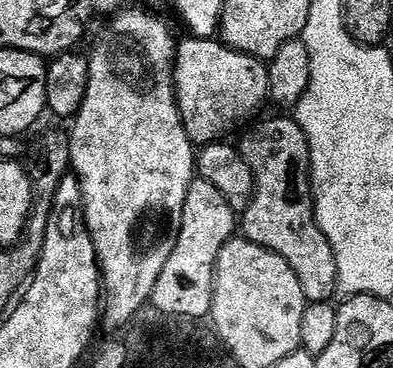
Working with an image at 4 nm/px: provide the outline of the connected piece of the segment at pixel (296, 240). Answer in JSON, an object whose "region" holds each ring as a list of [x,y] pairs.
{"region":[[[295,117],[268,118],[265,122],[259,122],[255,123],[257,126],[253,130],[245,129],[245,134],[238,141],[240,155],[252,173],[254,184],[250,204],[242,212],[243,237],[282,256],[282,260],[294,268],[294,276],[298,276],[298,284],[302,284],[302,292],[308,302],[329,301],[333,297],[331,294],[337,293],[336,261],[326,236],[316,227],[316,211],[312,209],[308,141]]]}

